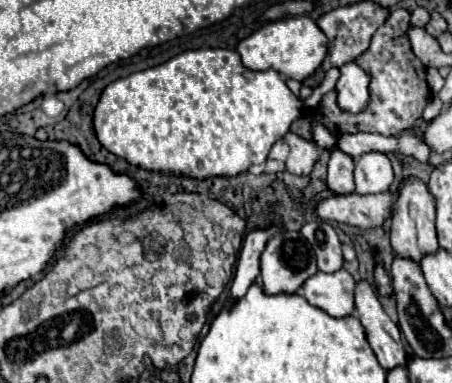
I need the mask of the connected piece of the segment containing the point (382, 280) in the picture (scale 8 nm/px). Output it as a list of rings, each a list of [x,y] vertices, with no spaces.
[[[376,265],[376,285],[378,285],[378,289],[380,289],[382,295],[388,295],[388,293],[392,291],[392,287],[390,287],[390,277],[388,277],[388,273],[382,269],[382,265]]]

